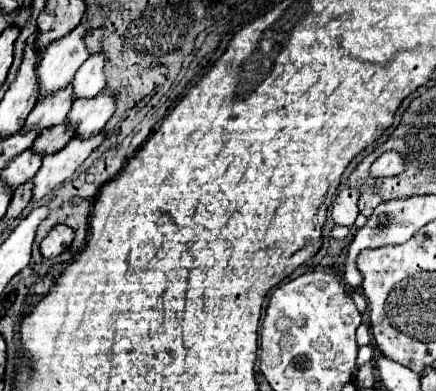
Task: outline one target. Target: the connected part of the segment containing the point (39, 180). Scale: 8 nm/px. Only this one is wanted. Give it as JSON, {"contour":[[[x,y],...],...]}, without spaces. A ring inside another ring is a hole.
{"contour":[[[104,132],[90,140],[72,138],[60,152],[44,158],[38,174],[32,180],[34,182],[32,202],[42,202],[44,196],[52,194],[56,186],[66,182],[102,140],[104,140]]]}

